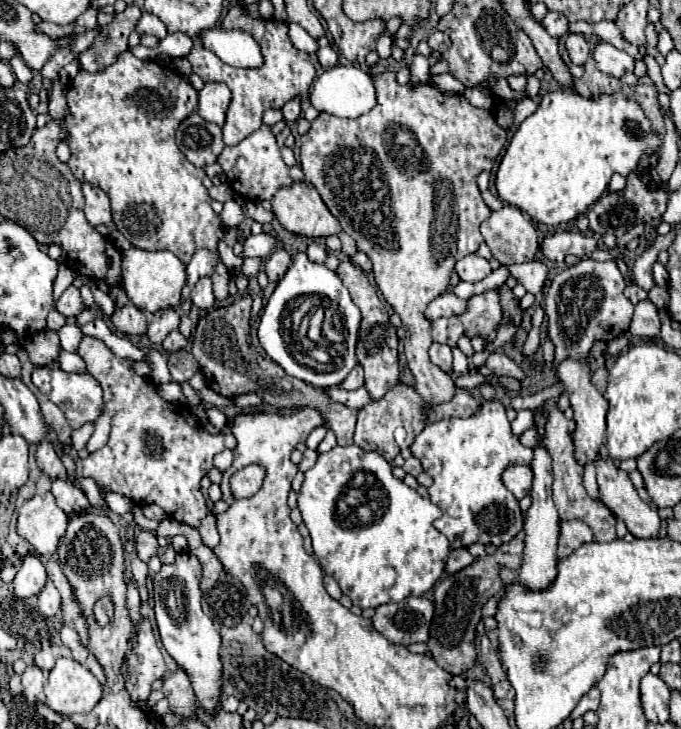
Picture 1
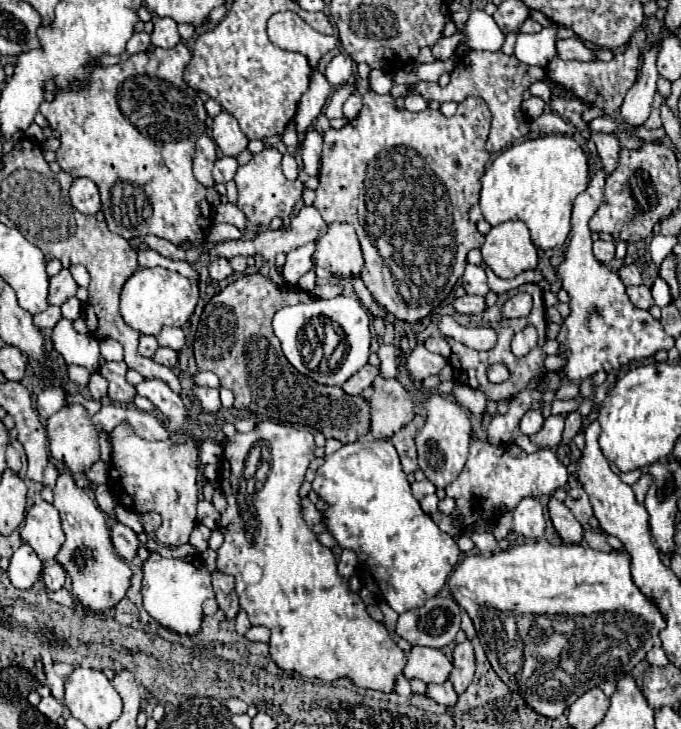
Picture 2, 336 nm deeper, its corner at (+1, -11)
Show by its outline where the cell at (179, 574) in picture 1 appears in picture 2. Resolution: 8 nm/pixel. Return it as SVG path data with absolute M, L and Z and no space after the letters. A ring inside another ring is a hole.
M151 552L143 562L143 606L145 610L165 628L171 628L179 634L193 634L201 628L203 610L201 604L207 598L213 598L211 574L207 572L199 556L187 558L163 558L157 552Z

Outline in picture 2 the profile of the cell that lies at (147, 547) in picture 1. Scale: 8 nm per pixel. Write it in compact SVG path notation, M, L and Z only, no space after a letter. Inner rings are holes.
M121 522L111 524L111 542L115 552L125 560L133 560L133 556L137 554L137 548L139 548L137 534L131 528L125 528L125 524Z

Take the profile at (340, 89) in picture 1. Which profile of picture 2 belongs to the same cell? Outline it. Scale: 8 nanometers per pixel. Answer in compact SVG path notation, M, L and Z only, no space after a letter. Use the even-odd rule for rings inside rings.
M351 94L349 98L347 98L347 102L343 104L343 114L345 114L345 118L349 118L349 120L353 120L357 114L359 114L359 110L361 110L361 96L359 94Z

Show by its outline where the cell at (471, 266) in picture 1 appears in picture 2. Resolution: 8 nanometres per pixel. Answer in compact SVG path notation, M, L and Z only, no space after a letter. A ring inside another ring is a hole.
M467 264L465 274L463 274L463 278L461 278L461 284L463 284L463 288L467 290L467 294L487 296L487 292L489 292L489 286L487 286L487 276L485 276L485 270L483 270L481 266Z

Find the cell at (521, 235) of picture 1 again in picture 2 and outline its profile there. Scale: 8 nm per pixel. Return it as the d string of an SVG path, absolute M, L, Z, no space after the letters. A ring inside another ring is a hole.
M521 220L491 228L481 246L481 256L499 278L515 278L525 270L537 268L537 248Z

